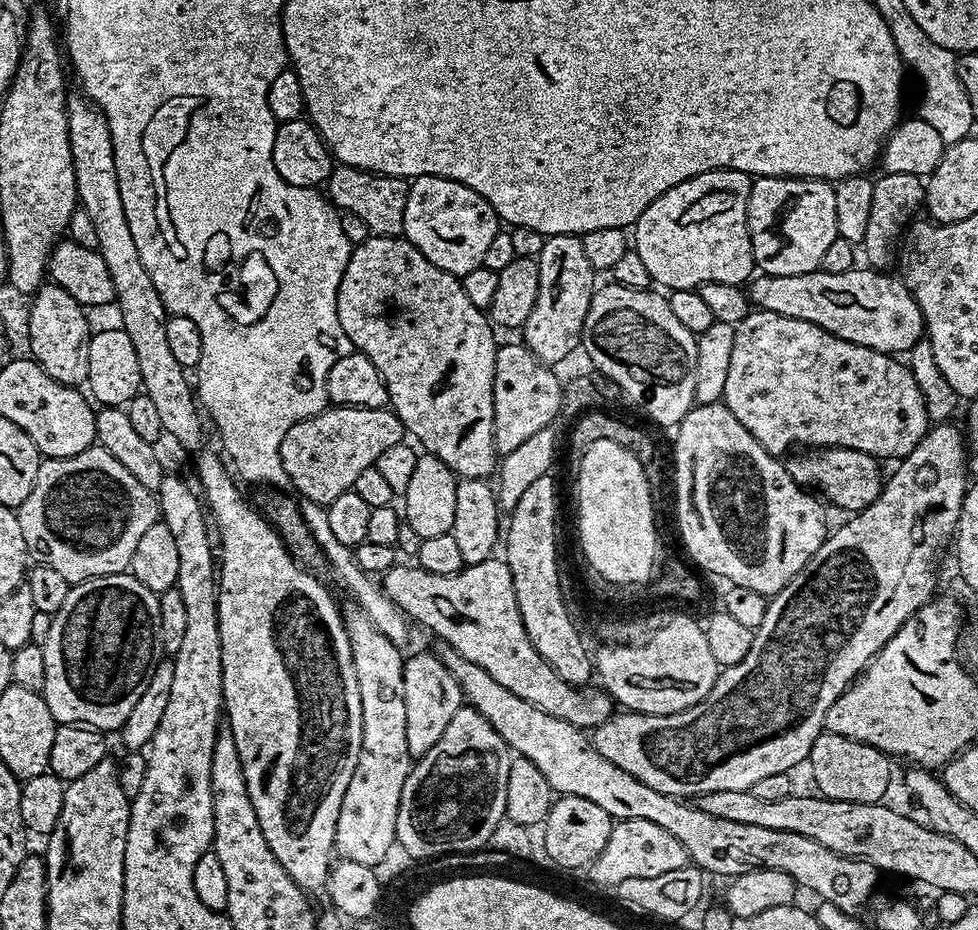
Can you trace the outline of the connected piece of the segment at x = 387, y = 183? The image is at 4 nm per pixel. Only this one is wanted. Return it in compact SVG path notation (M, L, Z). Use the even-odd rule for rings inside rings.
M349 164L333 167L326 181L326 195L340 212L358 214L368 224L369 233L377 236L404 235L406 198L409 181L402 176L387 176L381 172L367 172Z

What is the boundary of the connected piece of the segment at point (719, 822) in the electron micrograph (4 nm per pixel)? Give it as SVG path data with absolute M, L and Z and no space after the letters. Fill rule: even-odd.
M441 647L438 655L440 661L454 674L464 691L464 699L471 707L482 714L502 734L517 756L530 758L546 782L550 782L553 793L560 796L577 796L590 798L606 814L617 820L645 820L662 826L662 830L670 830L678 842L688 852L688 859L705 874L713 872L716 876L741 876L750 870L765 868L766 870L782 870L782 874L790 874L801 889L809 888L817 892L819 899L833 903L838 910L856 914L858 910L876 892L876 883L882 879L881 873L863 858L843 856L822 842L814 842L814 838L806 838L806 834L794 834L790 830L770 830L767 826L746 826L746 822L729 822L726 818L714 818L714 814L706 814L695 803L684 798L667 796L658 790L650 790L638 778L626 774L626 770L618 770L614 762L606 762L598 750L594 750L591 739L581 729L575 728L562 718L554 718L554 714L546 714L546 710L536 708L526 698L518 698L518 694L510 694L506 686L498 686L486 670L474 666L466 658L462 658L453 648Z

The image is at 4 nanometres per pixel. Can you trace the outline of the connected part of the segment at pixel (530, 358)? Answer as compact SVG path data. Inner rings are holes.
M523 343L499 345L495 356L495 378L492 393L494 394L494 438L497 453L508 454L521 446L536 432L549 427L556 416L559 417L563 383L559 381L549 365L539 359Z

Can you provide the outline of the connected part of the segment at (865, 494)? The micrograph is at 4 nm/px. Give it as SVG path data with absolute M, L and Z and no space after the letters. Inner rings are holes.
M818 448L801 453L801 456L789 455L789 460L783 461L790 478L794 478L801 488L819 494L829 505L832 503L834 507L841 508L844 514L855 514L870 506L884 488L886 476L880 473L881 461L862 450Z

